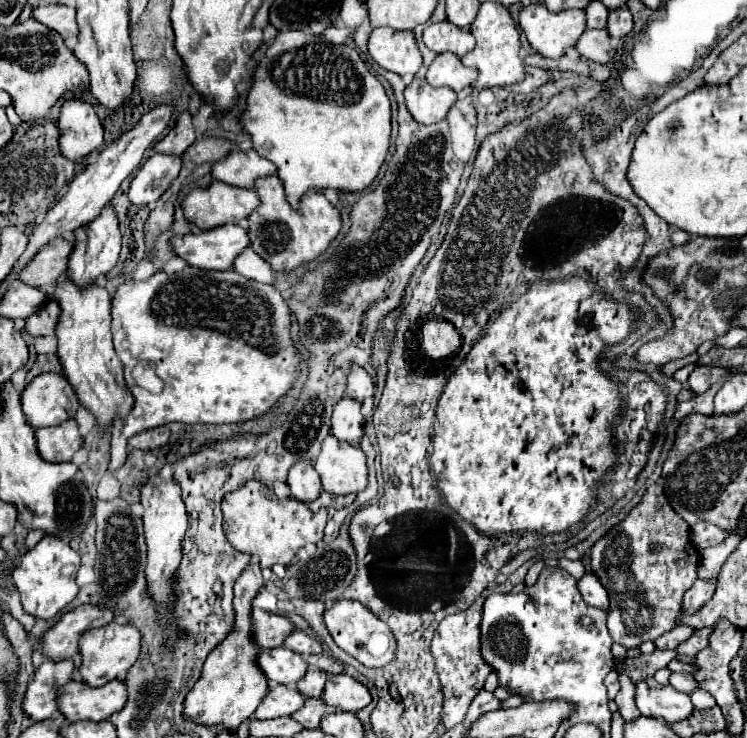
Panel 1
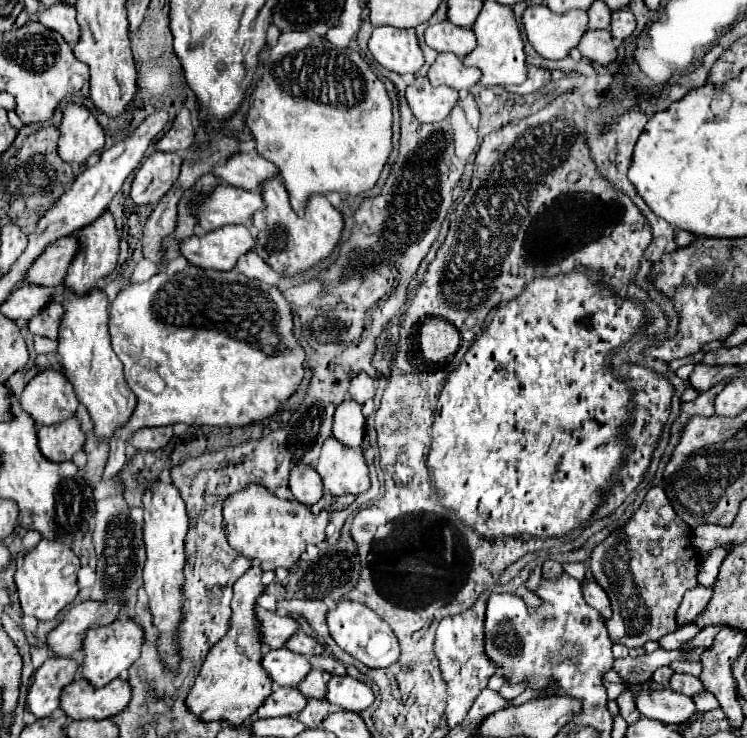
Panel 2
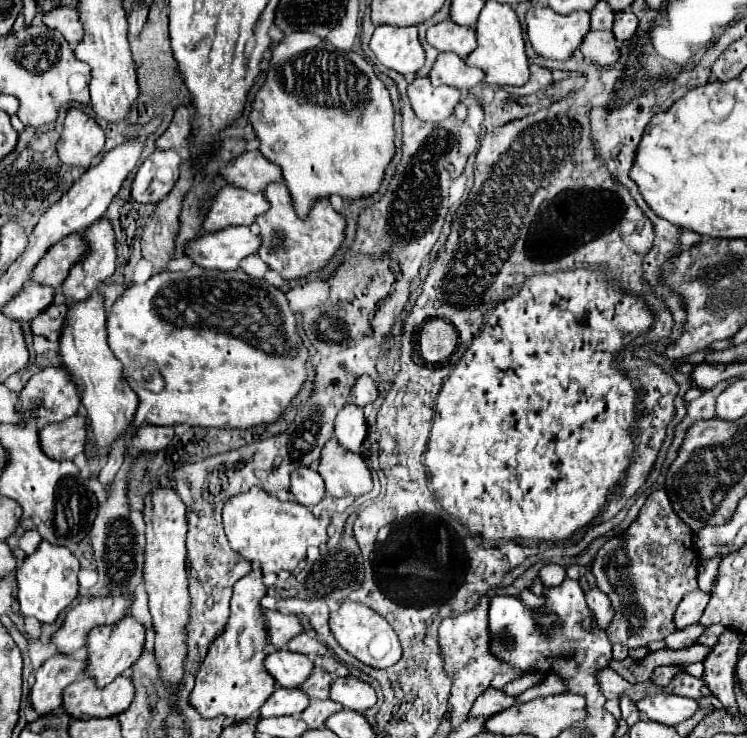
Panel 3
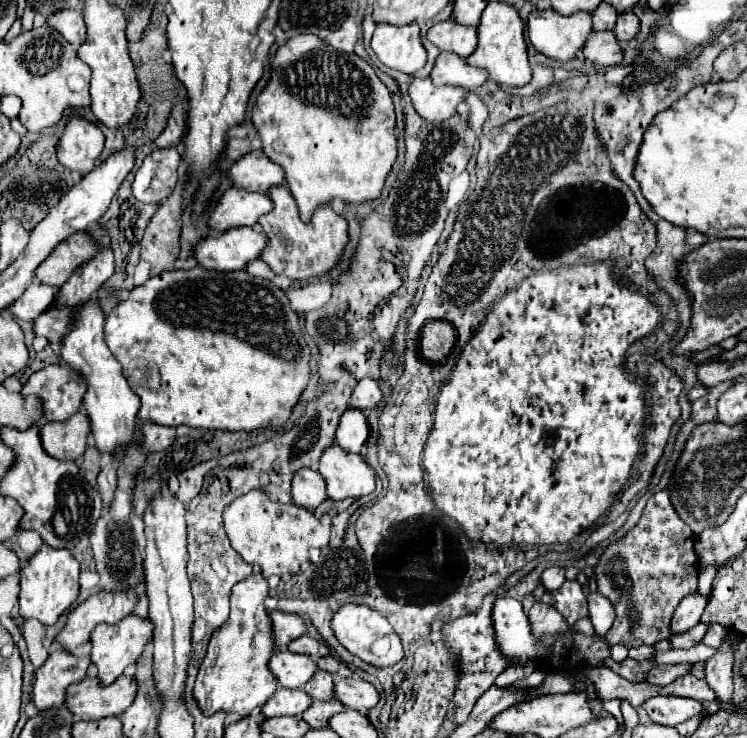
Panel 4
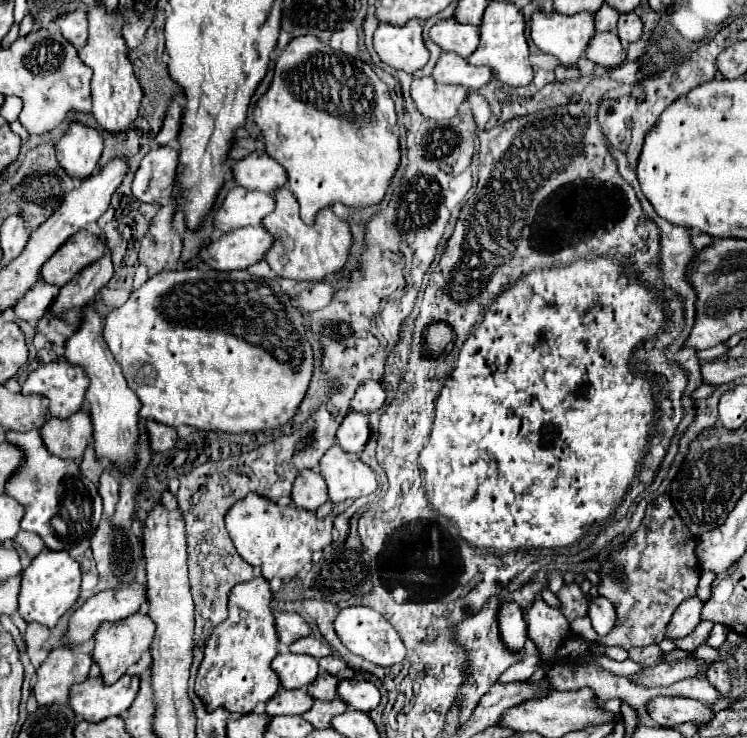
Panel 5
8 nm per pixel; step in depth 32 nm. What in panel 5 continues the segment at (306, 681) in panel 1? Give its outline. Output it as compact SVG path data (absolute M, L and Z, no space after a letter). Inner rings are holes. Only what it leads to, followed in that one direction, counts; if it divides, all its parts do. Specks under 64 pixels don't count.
M324 670L318 672L318 676L306 686L306 692L314 698L314 700L322 700L322 702L330 702L336 698L336 678Z

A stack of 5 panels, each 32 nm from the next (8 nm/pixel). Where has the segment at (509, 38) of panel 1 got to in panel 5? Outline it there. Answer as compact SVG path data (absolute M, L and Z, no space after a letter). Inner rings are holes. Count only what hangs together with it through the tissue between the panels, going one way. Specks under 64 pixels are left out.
M490 2L484 16L482 16L482 24L480 24L480 46L476 48L476 52L468 58L470 64L474 66L488 66L492 70L492 78L500 80L502 84L508 86L528 86L532 82L532 66L528 60L528 42L524 36L524 16L516 6L508 6L508 2Z

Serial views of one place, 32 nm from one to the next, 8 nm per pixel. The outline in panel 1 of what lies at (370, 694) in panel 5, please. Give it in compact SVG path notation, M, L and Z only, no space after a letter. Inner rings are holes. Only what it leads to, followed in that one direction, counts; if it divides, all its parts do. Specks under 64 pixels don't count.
M336 674L326 680L322 702L342 712L358 712L372 700L368 688L348 674Z

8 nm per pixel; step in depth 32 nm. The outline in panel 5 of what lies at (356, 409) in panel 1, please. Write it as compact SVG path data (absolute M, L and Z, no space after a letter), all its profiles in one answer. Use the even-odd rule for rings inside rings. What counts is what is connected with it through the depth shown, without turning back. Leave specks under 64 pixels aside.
M348 412L338 428L338 444L354 454L360 454L368 442L370 436L370 426L368 426L368 416L360 412Z

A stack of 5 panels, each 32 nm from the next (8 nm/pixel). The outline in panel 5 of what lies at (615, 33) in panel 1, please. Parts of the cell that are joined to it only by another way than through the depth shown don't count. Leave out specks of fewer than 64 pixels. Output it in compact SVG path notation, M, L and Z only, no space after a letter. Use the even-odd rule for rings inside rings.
M628 12L628 14L620 14L620 20L618 20L618 38L622 44L628 44L628 42L636 42L642 34L642 20L634 14L634 12Z

